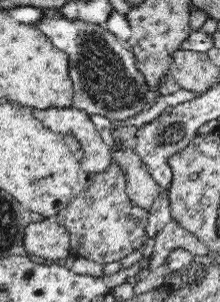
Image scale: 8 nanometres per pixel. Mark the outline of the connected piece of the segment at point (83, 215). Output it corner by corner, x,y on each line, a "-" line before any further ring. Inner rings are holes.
111,162
107,172
102,174
88,174
81,171
79,176
82,190
80,193
66,204
66,207
55,216
55,220
67,227
70,238
72,239
72,254
77,254
93,260
99,264
107,264
107,262
117,262
121,258
125,258
127,254
131,254
135,249
139,248
145,240
145,226
148,222
148,211
139,207
129,199
125,188
125,176
119,169
117,164

